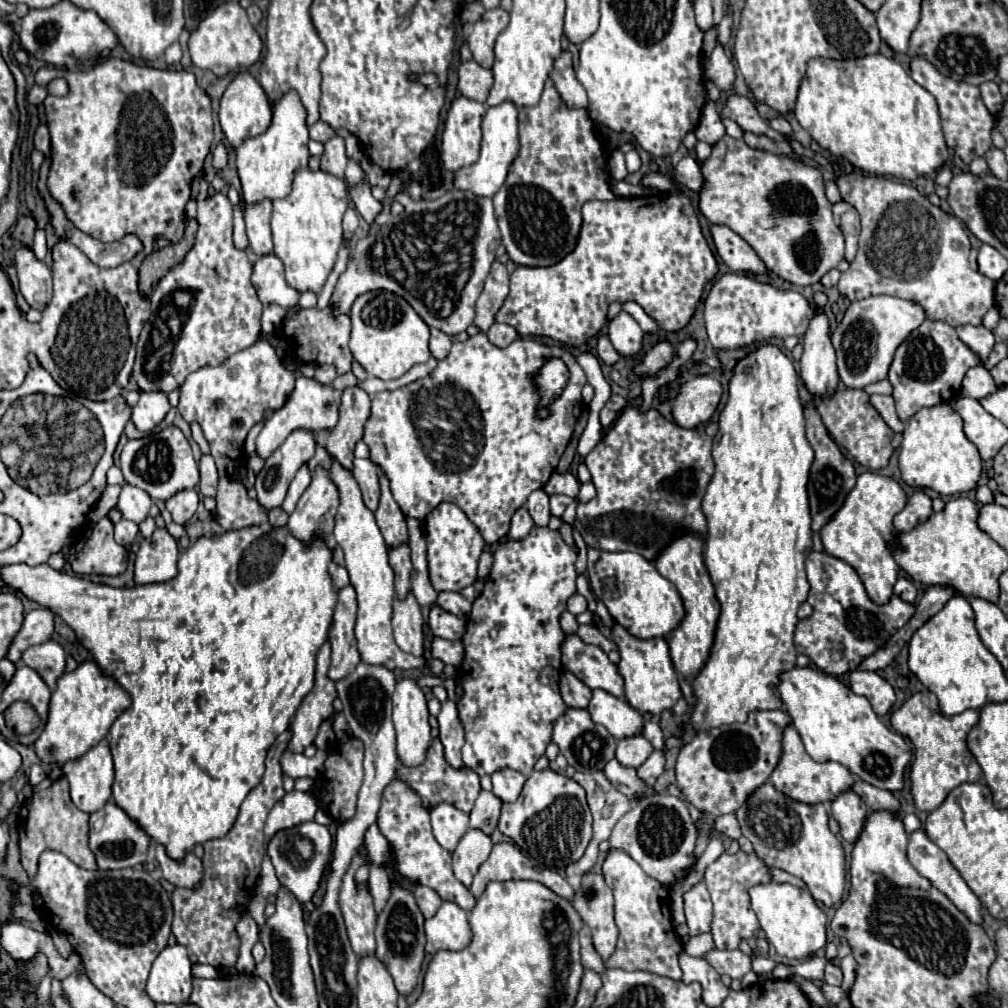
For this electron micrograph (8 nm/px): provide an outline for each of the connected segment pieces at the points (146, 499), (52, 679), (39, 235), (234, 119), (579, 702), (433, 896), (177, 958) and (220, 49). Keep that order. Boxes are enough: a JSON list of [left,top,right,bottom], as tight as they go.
[[115,483,153,523],[23,641,65,691],[33,231,47,259],[219,71,271,149],[559,671,591,709],[415,885,443,919],[147,945,191,1007],[189,3,263,77]]

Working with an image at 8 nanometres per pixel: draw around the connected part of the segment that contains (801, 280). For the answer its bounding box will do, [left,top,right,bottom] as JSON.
[699,135,843,285]

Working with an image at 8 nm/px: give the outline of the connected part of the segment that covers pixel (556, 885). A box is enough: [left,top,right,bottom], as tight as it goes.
[471,843,573,899]

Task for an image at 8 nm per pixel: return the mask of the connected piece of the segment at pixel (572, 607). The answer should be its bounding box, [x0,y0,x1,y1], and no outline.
[567,593,587,615]

